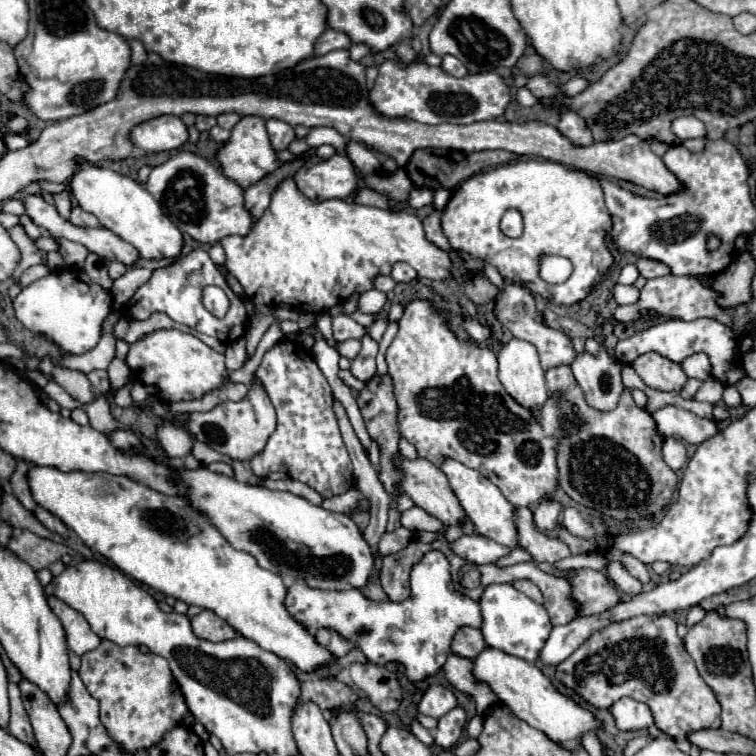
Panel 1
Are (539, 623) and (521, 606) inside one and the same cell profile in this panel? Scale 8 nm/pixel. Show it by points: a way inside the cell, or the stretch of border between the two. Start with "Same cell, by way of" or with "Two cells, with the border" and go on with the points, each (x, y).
Same cell, by way of (533, 612)

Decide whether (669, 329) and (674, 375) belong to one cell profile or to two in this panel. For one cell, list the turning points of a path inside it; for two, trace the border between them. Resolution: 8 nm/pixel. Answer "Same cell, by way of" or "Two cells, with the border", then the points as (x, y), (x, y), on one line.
Two cells, with the border (631, 365), (638, 356), (649, 351), (657, 352), (664, 356), (664, 358), (669, 358), (672, 362), (681, 364)

